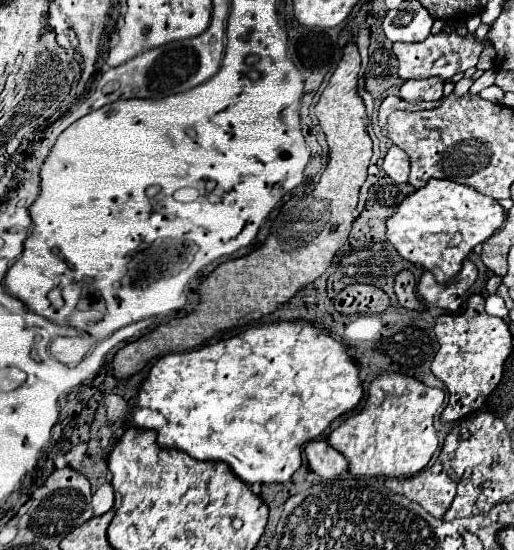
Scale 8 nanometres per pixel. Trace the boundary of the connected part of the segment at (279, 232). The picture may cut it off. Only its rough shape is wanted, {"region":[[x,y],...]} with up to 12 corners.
{"region":[[349,42],[315,116],[329,164],[285,202],[267,240],[221,262],[185,318],[113,356],[149,360],[255,322],[347,244],[371,162]]}

